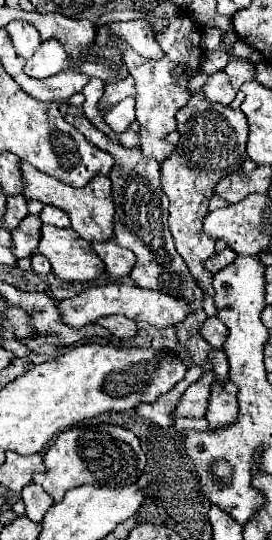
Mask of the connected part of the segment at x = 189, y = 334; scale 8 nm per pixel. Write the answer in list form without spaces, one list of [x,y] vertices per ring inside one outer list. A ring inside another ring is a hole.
[[[67,116],[67,120],[97,148],[105,150],[107,154],[111,154],[115,158],[115,166],[111,170],[111,182],[113,182],[113,200],[115,200],[115,242],[119,246],[125,246],[127,250],[131,250],[137,256],[137,264],[131,272],[133,282],[139,288],[145,290],[159,290],[165,294],[171,294],[175,298],[183,298],[189,306],[191,306],[191,314],[187,314],[187,318],[183,322],[179,322],[177,330],[177,340],[181,346],[187,348],[191,360],[197,366],[203,366],[207,360],[207,352],[211,350],[211,346],[207,346],[207,342],[203,340],[203,336],[199,334],[199,326],[205,322],[207,314],[203,312],[203,290],[197,286],[197,282],[191,278],[187,264],[183,262],[183,258],[179,258],[175,246],[173,246],[173,238],[171,232],[167,230],[167,196],[161,190],[161,166],[159,162],[145,158],[141,154],[139,148],[127,150],[123,148],[119,142],[113,142],[107,134],[103,134],[101,130],[97,130],[89,120],[79,118],[79,116]]]

